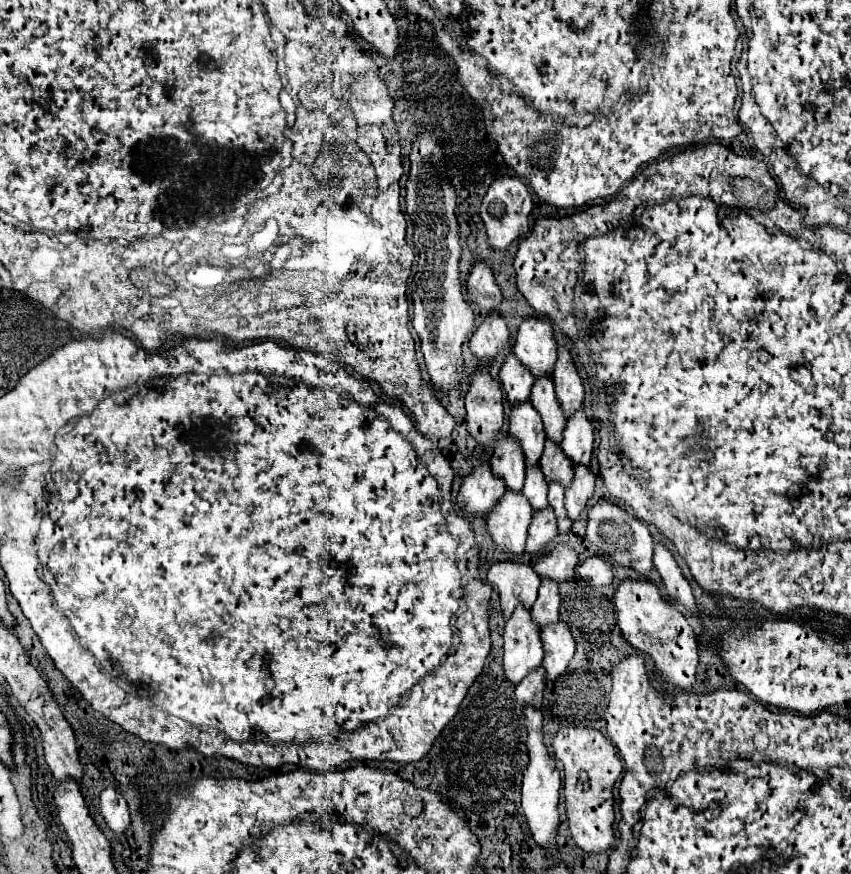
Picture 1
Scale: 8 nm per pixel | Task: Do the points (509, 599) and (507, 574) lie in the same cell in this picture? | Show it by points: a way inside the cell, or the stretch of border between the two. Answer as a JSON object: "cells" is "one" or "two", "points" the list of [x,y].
{"cells":"one","points":[[507,587]]}

